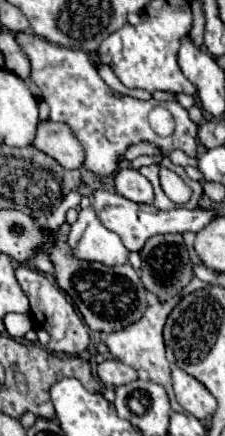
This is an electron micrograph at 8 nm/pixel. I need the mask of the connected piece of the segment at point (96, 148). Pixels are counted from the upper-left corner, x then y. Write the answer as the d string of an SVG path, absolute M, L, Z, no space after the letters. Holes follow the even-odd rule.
M18 32L16 34L18 44L22 46L24 54L30 58L32 64L32 72L30 78L32 82L40 88L44 102L50 106L50 120L52 122L66 122L72 128L72 134L80 140L80 144L86 150L86 160L84 160L84 168L92 170L94 174L100 176L108 176L116 170L116 160L118 156L132 144L138 142L150 142L154 144L160 154L162 154L162 162L154 164L154 166L144 166L142 168L142 176L146 176L152 186L154 186L154 206L160 210L170 210L176 204L164 194L162 186L160 186L160 178L158 172L160 168L168 168L172 172L176 172L190 188L192 188L192 198L184 204L186 208L194 210L198 206L198 200L202 196L202 184L196 180L190 180L186 170L182 166L176 166L170 160L170 152L174 150L182 150L188 156L196 158L196 136L198 136L198 124L194 124L188 116L188 110L182 108L176 100L168 100L168 102L156 102L156 100L136 100L130 96L122 96L116 94L112 88L108 88L108 84L100 78L96 66L92 66L88 54L84 50L76 50L76 48L64 48L64 46L56 46L36 34L26 34L26 32ZM154 106L164 106L168 112L172 112L176 128L174 134L168 138L158 136L150 124L148 124L148 114Z

